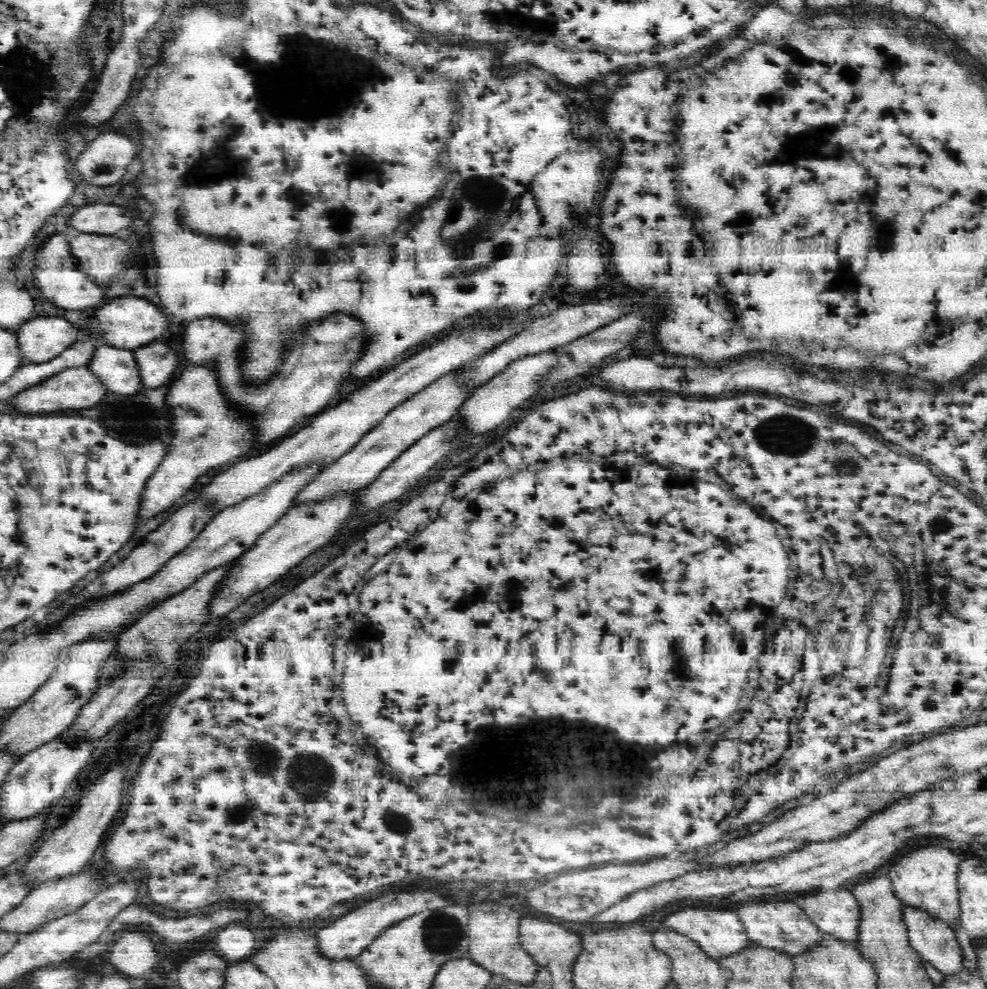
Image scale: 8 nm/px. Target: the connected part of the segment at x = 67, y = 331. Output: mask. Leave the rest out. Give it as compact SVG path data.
M36 318L20 326L18 346L24 363L44 363L80 342L76 324L64 318Z

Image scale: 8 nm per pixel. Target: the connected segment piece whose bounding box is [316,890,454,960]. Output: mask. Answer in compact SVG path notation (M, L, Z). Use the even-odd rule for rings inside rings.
M436 890L417 891L391 891L392 894L383 894L369 903L355 908L343 915L338 920L324 924L324 928L316 931L320 953L328 959L352 959L365 951L374 940L382 934L390 925L404 920L425 910L439 910L444 906L454 904L454 900L448 900L444 894Z

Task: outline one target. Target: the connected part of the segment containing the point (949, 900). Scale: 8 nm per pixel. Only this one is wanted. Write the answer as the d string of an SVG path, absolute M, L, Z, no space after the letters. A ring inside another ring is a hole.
M926 844L916 850L910 850L898 857L887 876L892 882L894 895L902 906L916 907L928 911L930 915L946 921L950 927L960 922L958 872L964 854L945 844Z

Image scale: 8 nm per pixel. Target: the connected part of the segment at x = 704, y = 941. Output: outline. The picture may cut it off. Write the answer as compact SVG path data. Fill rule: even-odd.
M682 906L680 910L674 910L671 915L664 916L663 923L668 928L680 932L683 936L690 938L706 955L718 960L723 956L744 951L750 944L749 937L745 931L742 921L735 911L708 906L696 907Z

